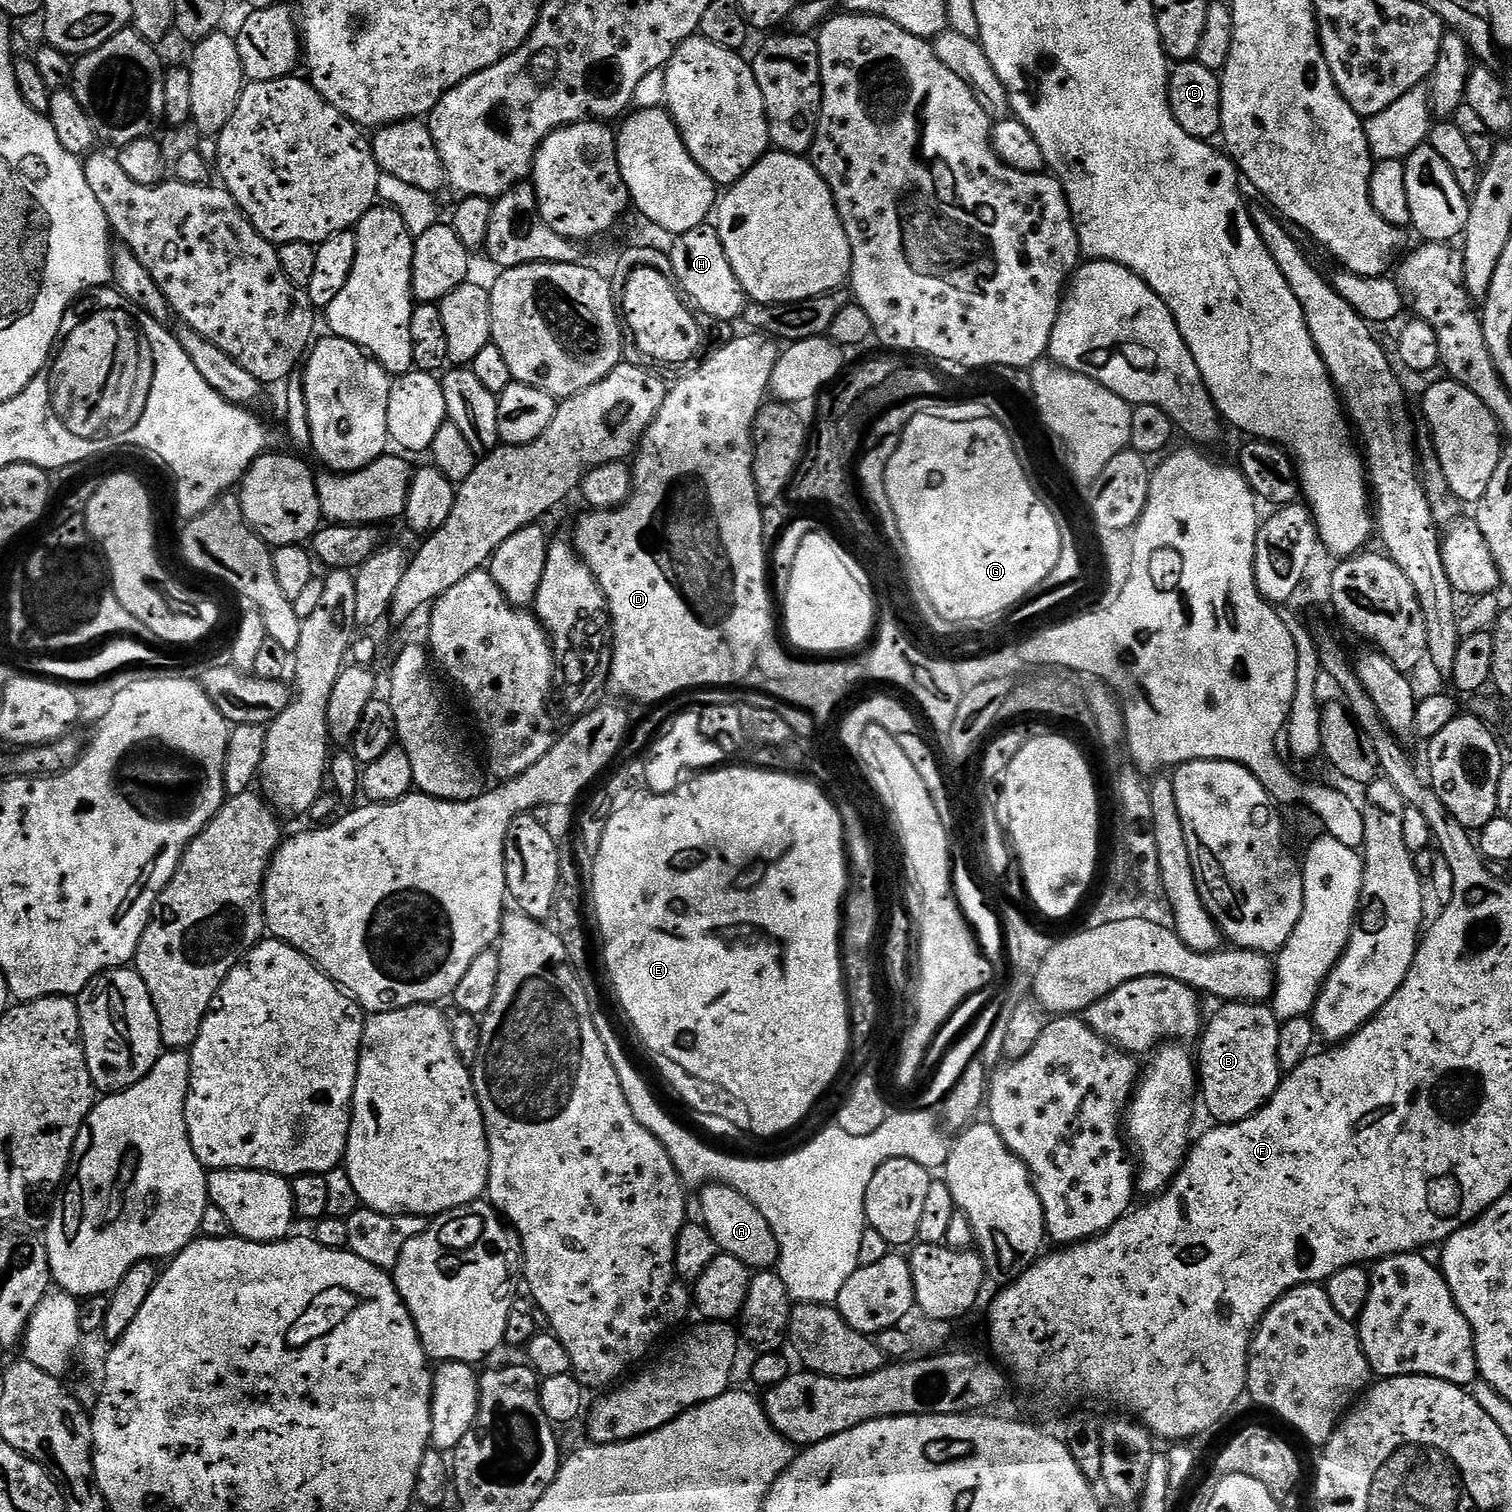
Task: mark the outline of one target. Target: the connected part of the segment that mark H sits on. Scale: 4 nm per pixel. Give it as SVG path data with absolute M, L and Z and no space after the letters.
M705 222L694 230L675 237L671 242L672 275L683 295L693 305L696 303L701 308L699 311L705 316L729 322L739 321L744 314L746 297L730 266L730 258L726 258L726 250L716 227Z

